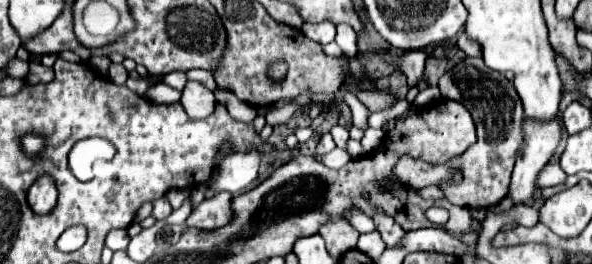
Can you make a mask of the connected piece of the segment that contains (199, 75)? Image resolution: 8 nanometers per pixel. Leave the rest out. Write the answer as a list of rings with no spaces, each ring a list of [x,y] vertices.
[[[191,70],[191,72],[187,72],[187,76],[189,76],[189,80],[203,82],[203,86],[207,84],[207,88],[209,88],[209,90],[215,90],[215,88],[217,88],[215,78],[213,78],[213,74],[211,74],[211,72],[205,72],[205,70]]]

